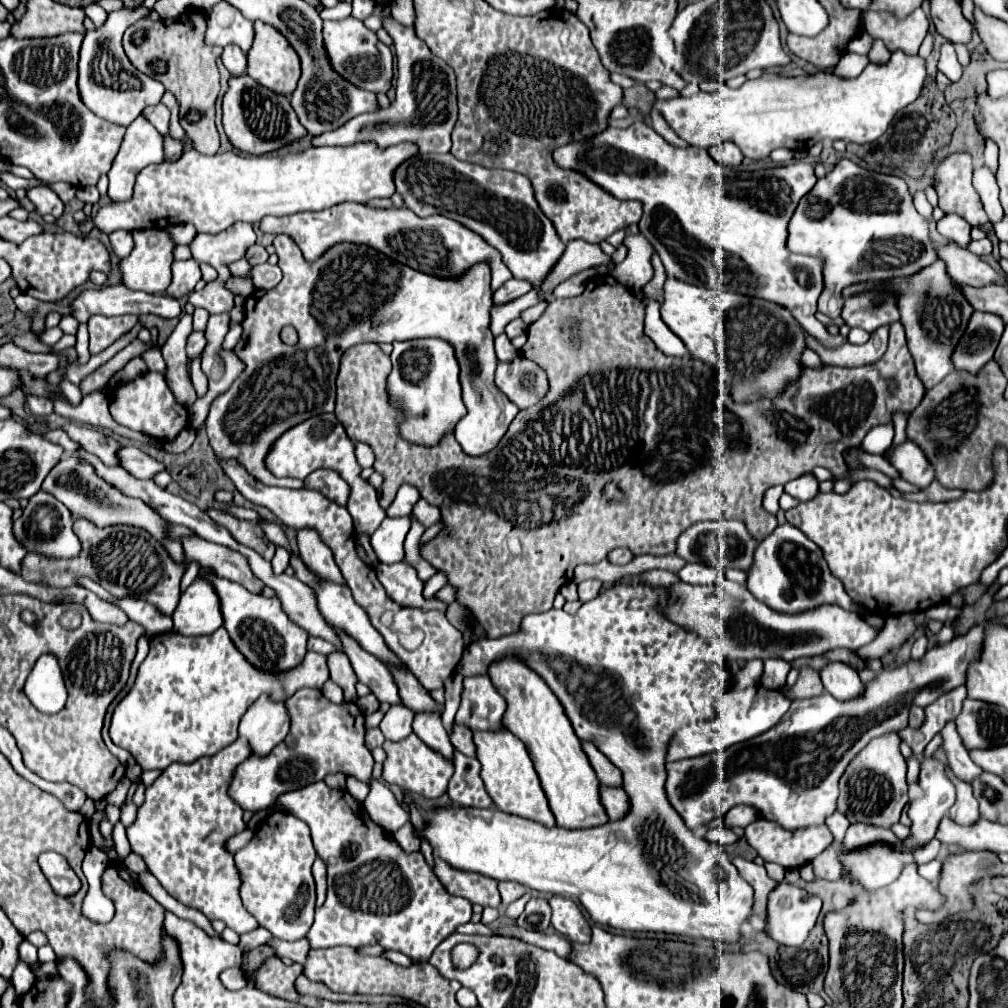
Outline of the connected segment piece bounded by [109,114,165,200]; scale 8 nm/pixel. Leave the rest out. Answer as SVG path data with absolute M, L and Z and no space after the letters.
M141 114L127 126L127 134L123 138L121 150L113 160L111 172L109 172L109 198L111 200L129 200L135 186L135 176L139 170L143 170L149 164L161 164L165 162L165 150L163 150L163 136L151 126L151 122Z

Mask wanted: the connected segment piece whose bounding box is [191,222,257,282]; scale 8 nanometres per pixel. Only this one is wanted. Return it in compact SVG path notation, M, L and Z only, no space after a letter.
M237 222L219 234L197 234L191 242L191 252L197 262L211 264L223 282L229 278L229 264L241 260L249 246L257 240L253 224Z

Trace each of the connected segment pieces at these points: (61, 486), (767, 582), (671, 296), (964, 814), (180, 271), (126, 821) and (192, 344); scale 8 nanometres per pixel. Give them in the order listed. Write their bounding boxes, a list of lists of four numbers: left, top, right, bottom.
[[43,456,183,562],[747,524,853,614],[661,278,805,402],[947,770,979,824],[167,260,201,298],[119,783,139,828],[187,332,207,358]]

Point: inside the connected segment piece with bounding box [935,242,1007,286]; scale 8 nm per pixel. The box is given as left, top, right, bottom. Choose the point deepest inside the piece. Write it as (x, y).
(964, 268)

